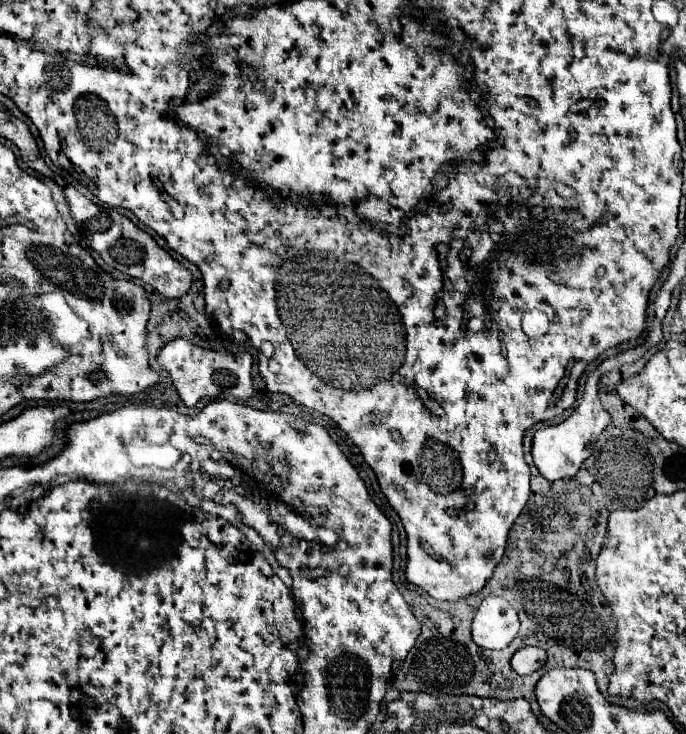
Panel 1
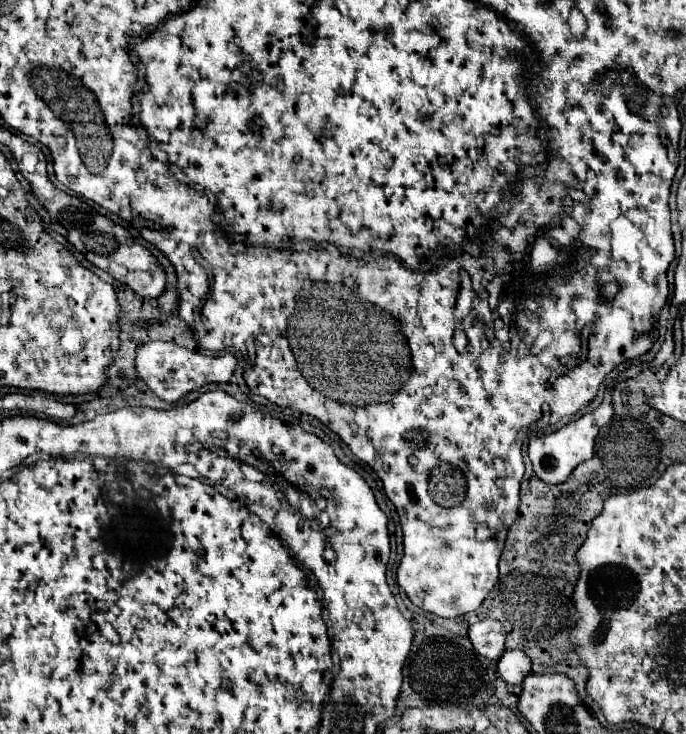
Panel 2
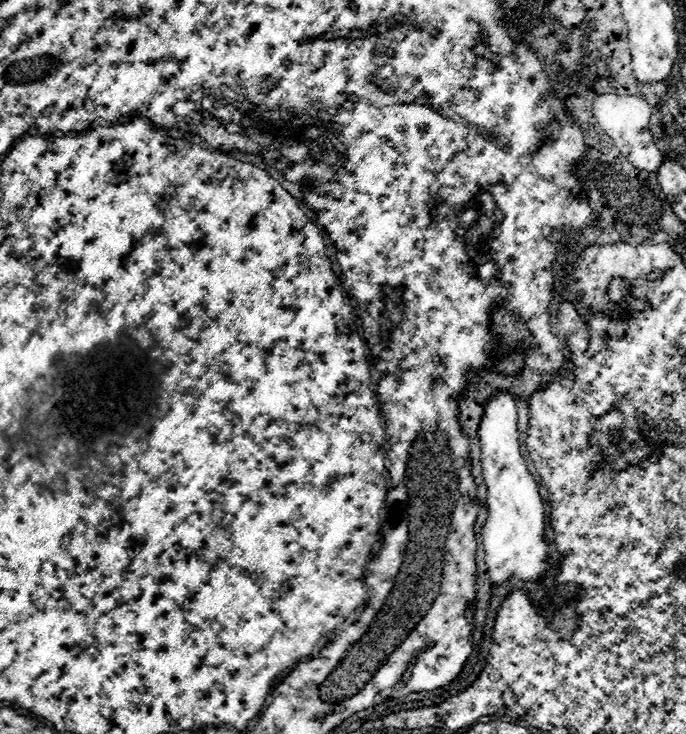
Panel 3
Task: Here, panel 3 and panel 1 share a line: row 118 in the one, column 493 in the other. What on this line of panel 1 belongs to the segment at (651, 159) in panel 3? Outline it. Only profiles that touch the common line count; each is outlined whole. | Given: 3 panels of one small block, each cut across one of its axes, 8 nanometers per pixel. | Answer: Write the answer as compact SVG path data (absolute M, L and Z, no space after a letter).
M488 596L482 600L474 622L472 622L472 640L480 648L502 650L518 634L520 622L516 610L500 596Z

